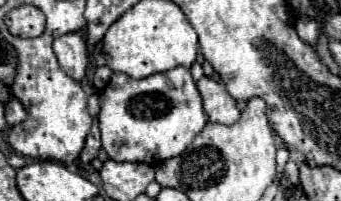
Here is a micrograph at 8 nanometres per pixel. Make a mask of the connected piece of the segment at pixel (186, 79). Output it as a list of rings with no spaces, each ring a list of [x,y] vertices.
[[[175,67],[145,79],[113,73],[107,87],[99,93],[101,145],[113,161],[139,161],[159,165],[171,159],[193,141],[207,125],[201,95],[187,67]]]

